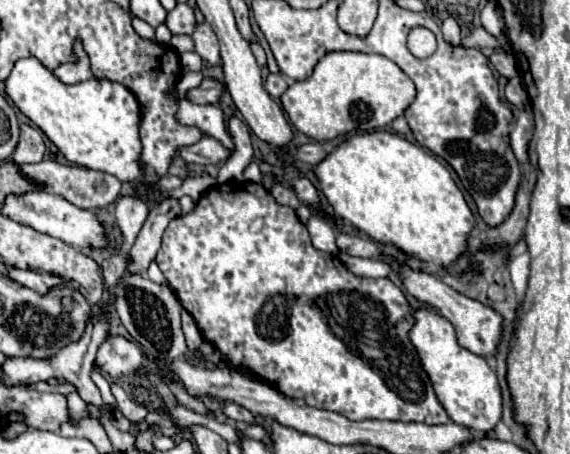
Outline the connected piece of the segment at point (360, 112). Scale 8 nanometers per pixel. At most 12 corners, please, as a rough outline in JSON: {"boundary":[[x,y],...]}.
{"boundary":[[330,52],[280,100],[324,142],[402,116],[414,82],[380,54]]}

